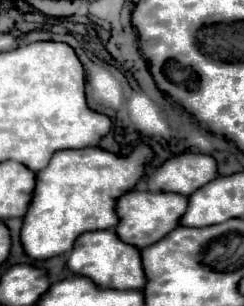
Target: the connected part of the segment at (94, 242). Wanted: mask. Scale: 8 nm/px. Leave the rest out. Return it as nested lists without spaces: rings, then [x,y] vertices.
[[[96,230],[84,232],[76,238],[66,266],[78,274],[90,278],[98,288],[116,288],[116,290],[142,290],[142,264],[138,264],[138,250],[122,240],[114,240],[114,232]]]

